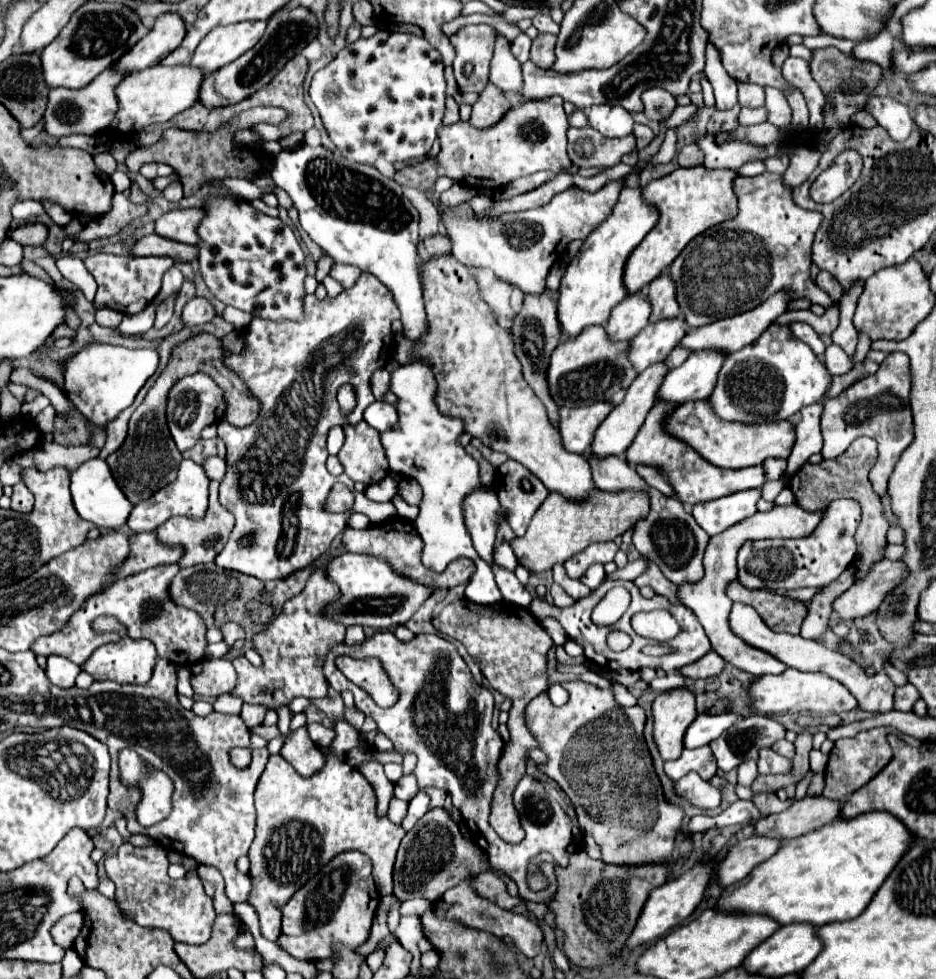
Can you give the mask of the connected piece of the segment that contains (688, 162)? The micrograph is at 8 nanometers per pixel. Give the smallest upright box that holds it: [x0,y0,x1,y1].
[678,144,704,166]

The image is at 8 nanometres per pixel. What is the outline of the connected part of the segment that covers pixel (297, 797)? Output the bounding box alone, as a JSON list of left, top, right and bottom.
[248,722,404,940]

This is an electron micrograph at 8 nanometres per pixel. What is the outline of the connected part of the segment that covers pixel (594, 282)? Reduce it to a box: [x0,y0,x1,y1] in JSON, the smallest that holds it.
[558,188,660,338]

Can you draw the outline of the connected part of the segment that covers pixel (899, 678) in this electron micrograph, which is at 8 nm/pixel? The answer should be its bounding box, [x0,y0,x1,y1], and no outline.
[885,662,908,686]

